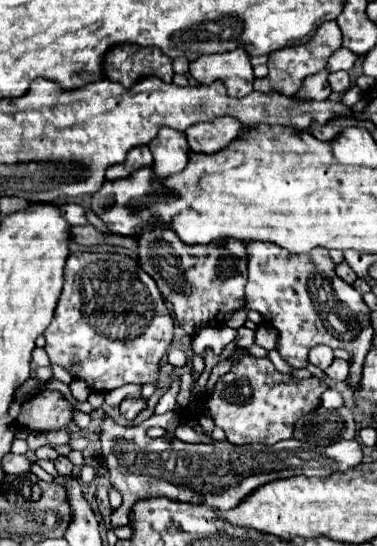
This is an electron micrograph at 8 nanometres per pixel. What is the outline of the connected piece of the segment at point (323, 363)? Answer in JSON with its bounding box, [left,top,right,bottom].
[309,345,333,369]

